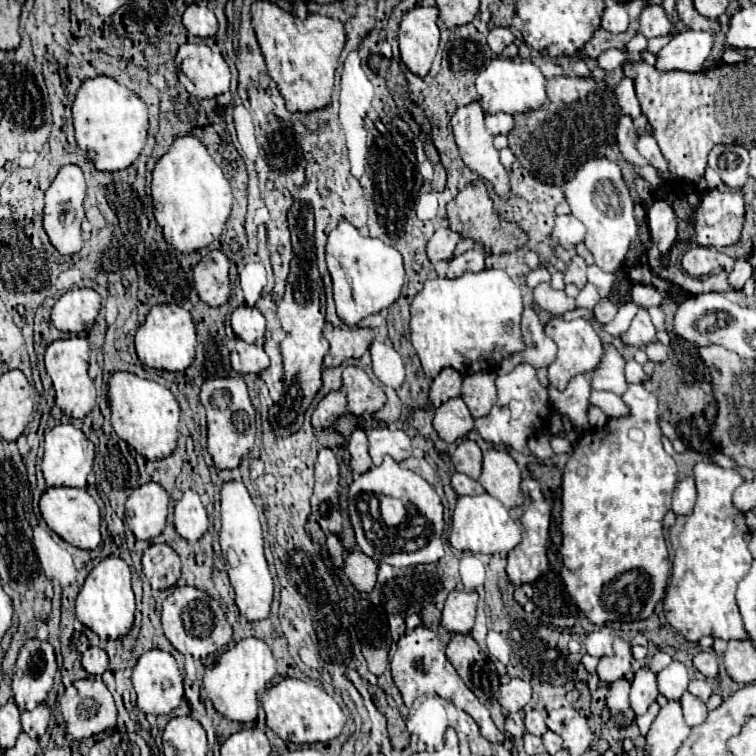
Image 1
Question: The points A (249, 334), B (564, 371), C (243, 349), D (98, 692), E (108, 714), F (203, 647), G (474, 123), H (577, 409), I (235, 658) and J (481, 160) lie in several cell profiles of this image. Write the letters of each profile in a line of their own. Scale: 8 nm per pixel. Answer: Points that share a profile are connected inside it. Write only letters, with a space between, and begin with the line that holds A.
A
B
C
D E
F
G J
H
I

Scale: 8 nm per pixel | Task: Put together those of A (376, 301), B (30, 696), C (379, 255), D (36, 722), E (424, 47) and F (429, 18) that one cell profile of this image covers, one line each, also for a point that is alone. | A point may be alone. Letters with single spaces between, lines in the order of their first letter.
A C
B
D
E F

